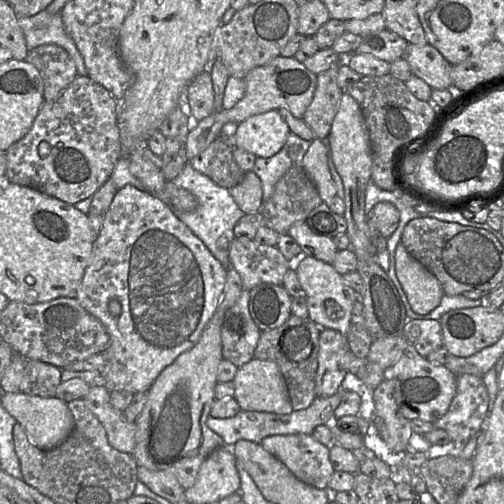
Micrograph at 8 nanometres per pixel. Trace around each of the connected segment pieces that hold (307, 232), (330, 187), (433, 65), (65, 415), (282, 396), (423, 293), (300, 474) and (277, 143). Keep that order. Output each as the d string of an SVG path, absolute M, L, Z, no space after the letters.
M305 221L294 222L288 232L306 256L332 264L338 249L333 238L314 233Z
M315 138L311 141L301 167L315 184L322 201L329 204L336 196L336 186L328 167L322 139Z
M408 44L403 58L409 64L412 75L422 79L431 87L432 90L452 89L452 65L441 55L441 53L436 48L430 44Z
M20 391L3 393L1 402L8 413L25 428L31 442L42 450L52 450L60 446L73 432L73 415L67 403L56 396L40 397Z
M253 358L239 367L233 380L234 396L242 411L290 414L292 407L285 379L276 363Z
M401 242L395 250L395 270L414 312L425 315L439 306L444 295L439 280Z
M306 434L272 435L264 438L260 445L303 483L318 489L328 487L334 473L330 446Z
M277 110L257 114L238 124L232 139L232 146L254 154L256 157L269 158L276 155L285 145L290 129Z

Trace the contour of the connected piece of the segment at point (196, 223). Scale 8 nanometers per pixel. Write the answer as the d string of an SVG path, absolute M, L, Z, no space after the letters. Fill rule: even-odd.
M187 162L181 173L171 181L178 187L191 192L198 202L193 211L175 211L177 217L226 269L229 268L229 246L235 237L234 227L245 213L238 207L229 189L216 185L210 178L193 169L190 162Z

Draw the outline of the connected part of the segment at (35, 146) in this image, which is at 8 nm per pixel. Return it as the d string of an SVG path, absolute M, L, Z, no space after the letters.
M77 75L54 100L43 102L28 133L6 151L5 182L35 189L71 205L92 198L121 157L117 102L88 75Z

